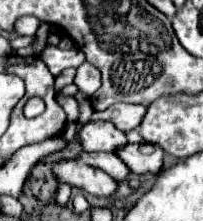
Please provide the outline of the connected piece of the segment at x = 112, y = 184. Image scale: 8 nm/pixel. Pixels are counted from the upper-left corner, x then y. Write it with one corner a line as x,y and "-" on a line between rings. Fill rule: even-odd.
61,161
55,165
55,175
95,197
111,197
117,191
117,181
113,181
113,177
101,169
85,165
83,161

